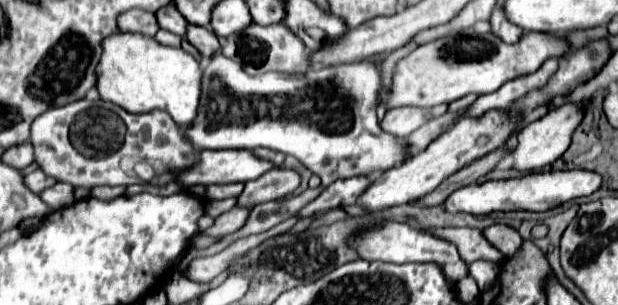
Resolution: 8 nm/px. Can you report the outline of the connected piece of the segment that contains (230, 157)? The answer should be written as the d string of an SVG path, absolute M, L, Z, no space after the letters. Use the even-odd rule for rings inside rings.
M202 150L200 162L180 174L184 186L250 182L268 172L274 164L258 158L252 150Z

